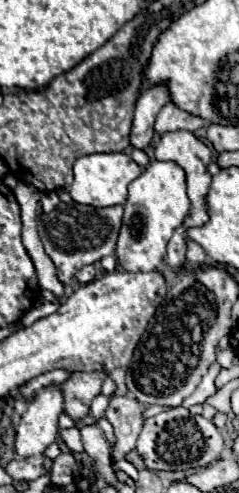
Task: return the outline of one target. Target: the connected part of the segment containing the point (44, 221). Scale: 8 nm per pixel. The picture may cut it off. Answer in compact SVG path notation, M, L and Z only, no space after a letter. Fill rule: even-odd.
M59 202L57 208L51 212L43 212L37 218L37 232L43 242L45 254L53 260L57 268L57 278L63 284L71 284L75 278L75 272L81 270L87 264L93 264L109 254L115 252L115 242L119 236L123 218L123 206L109 206L109 208L95 208L85 204L63 204Z

